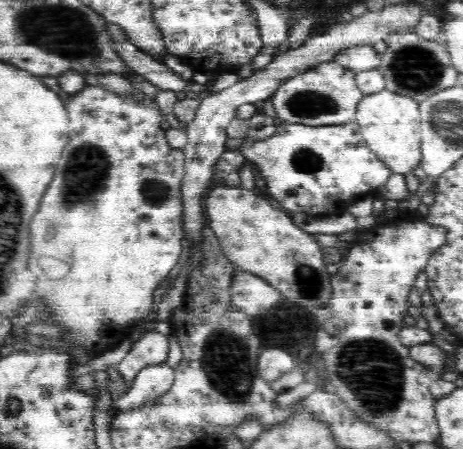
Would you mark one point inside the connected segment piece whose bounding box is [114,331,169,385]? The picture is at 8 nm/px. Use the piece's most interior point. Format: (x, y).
(151, 350)

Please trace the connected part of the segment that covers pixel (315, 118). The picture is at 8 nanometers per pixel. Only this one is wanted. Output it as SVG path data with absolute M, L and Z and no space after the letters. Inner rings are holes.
M336 61L316 63L310 68L285 78L266 99L276 111L276 117L290 124L306 126L345 125L355 120L355 106L363 92L357 87L353 71Z

